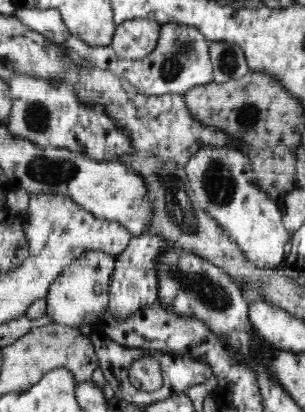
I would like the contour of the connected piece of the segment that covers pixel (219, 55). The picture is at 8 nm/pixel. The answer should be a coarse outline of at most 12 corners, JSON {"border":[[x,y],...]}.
{"border":[[212,41],[209,54],[218,88],[249,72],[237,45]]}

